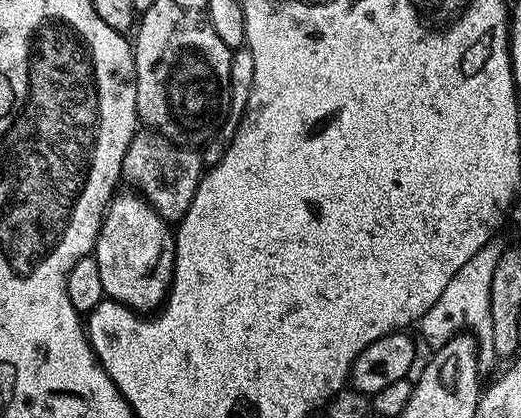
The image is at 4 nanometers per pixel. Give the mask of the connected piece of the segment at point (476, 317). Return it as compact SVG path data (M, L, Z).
M490 241L441 288L439 301L435 301L435 305L431 305L431 309L427 309L427 313L419 321L421 335L429 349L443 346L464 331L472 333L478 344L491 344L491 277L495 277L495 265L499 265L502 252L502 245L497 244L497 241Z

